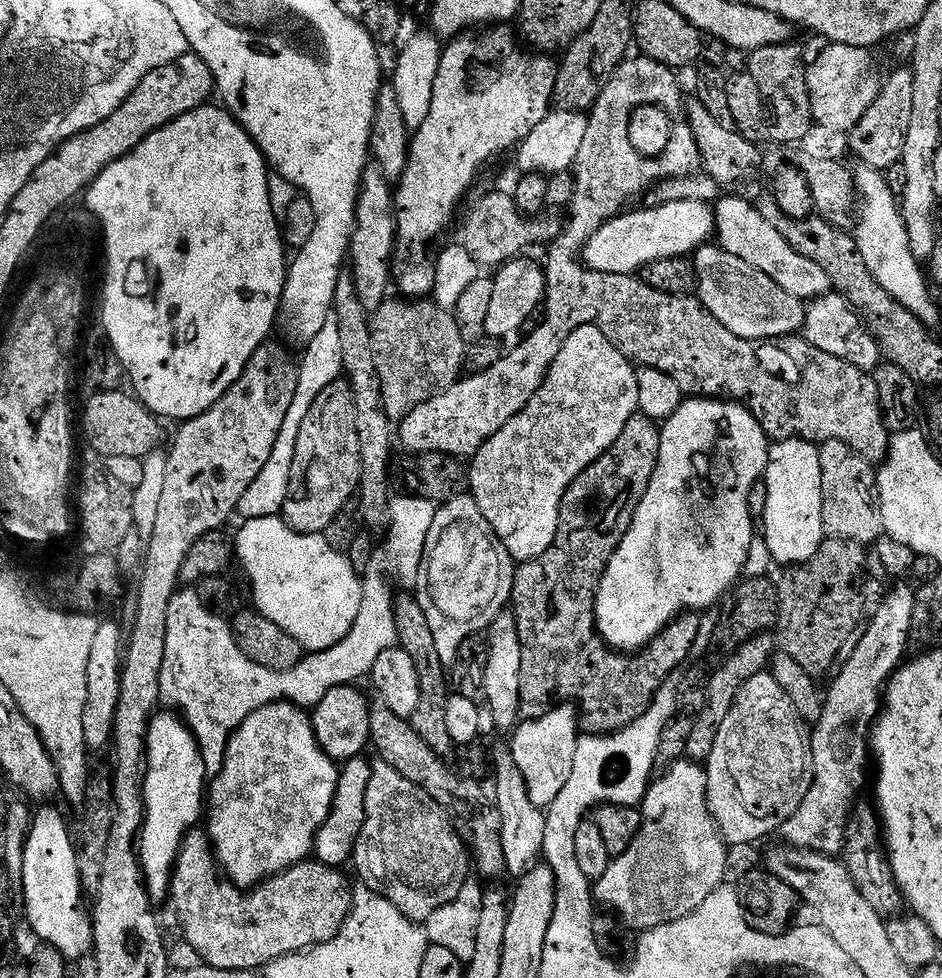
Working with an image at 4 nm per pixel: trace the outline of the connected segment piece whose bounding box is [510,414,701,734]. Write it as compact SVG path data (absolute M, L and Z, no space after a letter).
M641 414L632 416L630 422L626 422L626 430L618 434L618 442L614 442L614 446L569 487L560 503L560 525L550 550L536 560L521 563L516 569L510 612L516 617L518 638L522 642L520 714L525 721L547 716L558 702L576 702L572 700L584 696L582 724L588 727L585 729L589 733L621 732L646 714L657 694L671 681L668 679L677 671L676 676L689 663L687 660L692 652L697 651L701 617L696 614L677 616L647 648L631 658L609 648L596 630L596 592L600 588L600 579L604 577L606 566L622 538L630 530L630 522L650 486L650 478L654 478L659 449L660 428L657 421Z

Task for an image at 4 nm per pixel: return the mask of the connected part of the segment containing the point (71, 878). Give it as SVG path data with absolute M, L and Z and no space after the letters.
M56 810L36 812L32 817L32 825L28 828L28 837L24 843L22 854L22 878L19 883L24 887L24 916L32 927L32 932L41 941L41 945L56 951L65 961L84 960L93 955L92 917L84 912L86 893L78 878L78 862L76 861L77 845L74 836L68 833L68 824L62 813Z

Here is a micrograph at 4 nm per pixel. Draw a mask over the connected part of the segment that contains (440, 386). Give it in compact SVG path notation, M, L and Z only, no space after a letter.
M389 298L374 313L370 323L374 342L374 362L378 362L378 378L382 378L386 414L394 422L406 419L408 413L418 405L425 404L433 396L439 396L444 389L451 388L461 379L460 371L464 368L466 347L452 312L442 310L434 302L405 302L400 298Z

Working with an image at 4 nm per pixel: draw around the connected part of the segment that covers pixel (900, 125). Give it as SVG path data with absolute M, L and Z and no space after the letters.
M909 65L896 69L888 78L885 77L875 98L862 119L849 133L850 148L860 162L876 171L889 171L888 168L903 161L905 136L910 128L914 110L914 76Z

